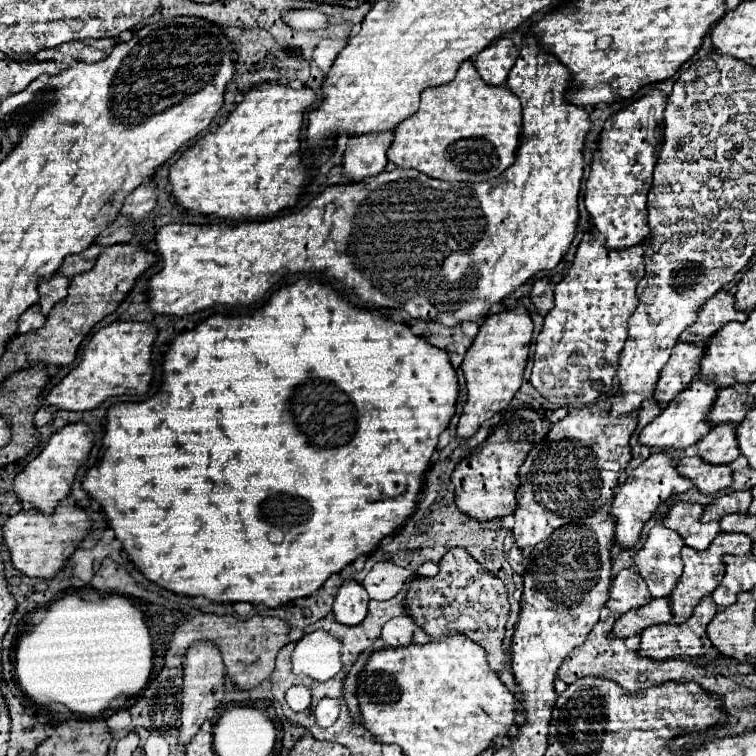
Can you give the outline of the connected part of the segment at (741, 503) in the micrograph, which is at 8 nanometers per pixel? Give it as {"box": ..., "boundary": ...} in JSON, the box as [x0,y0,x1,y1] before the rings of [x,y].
{"box":[702,490,750,522],"boundary":[[[748,490],[730,492],[730,494],[724,494],[724,496],[718,496],[714,502],[710,502],[710,504],[704,508],[702,522],[720,520],[722,516],[734,514],[734,512],[746,514],[746,512],[748,512],[748,506],[750,506],[750,492],[748,492]]]}

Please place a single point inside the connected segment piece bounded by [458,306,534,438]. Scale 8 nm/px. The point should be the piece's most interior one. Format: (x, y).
(494, 365)

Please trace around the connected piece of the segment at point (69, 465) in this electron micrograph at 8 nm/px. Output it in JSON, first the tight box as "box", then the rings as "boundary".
{"box":[14,422,94,514],"boundary":[[[84,422],[68,424],[62,430],[54,432],[50,440],[44,444],[42,452],[14,480],[14,492],[18,494],[18,498],[22,502],[34,504],[34,508],[38,508],[42,514],[52,514],[60,504],[60,500],[64,500],[70,494],[74,476],[78,468],[88,460],[92,444],[94,444],[94,432]]]}

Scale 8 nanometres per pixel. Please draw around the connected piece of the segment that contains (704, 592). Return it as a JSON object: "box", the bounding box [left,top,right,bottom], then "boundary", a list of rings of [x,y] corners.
{"box":[670,532,752,624],"boundary":[[[720,532],[720,534],[712,540],[712,544],[710,544],[706,550],[702,550],[702,552],[684,546],[682,552],[680,552],[684,570],[682,570],[680,582],[676,584],[676,588],[674,588],[672,594],[670,594],[672,616],[674,616],[672,622],[674,622],[674,624],[684,624],[684,622],[692,616],[696,604],[698,604],[704,596],[710,596],[710,594],[714,592],[716,584],[720,584],[720,576],[724,576],[724,562],[722,562],[722,556],[724,556],[724,554],[740,554],[740,556],[742,556],[742,554],[748,554],[750,548],[752,548],[752,540],[748,540],[748,536],[726,534],[726,532]]]}

